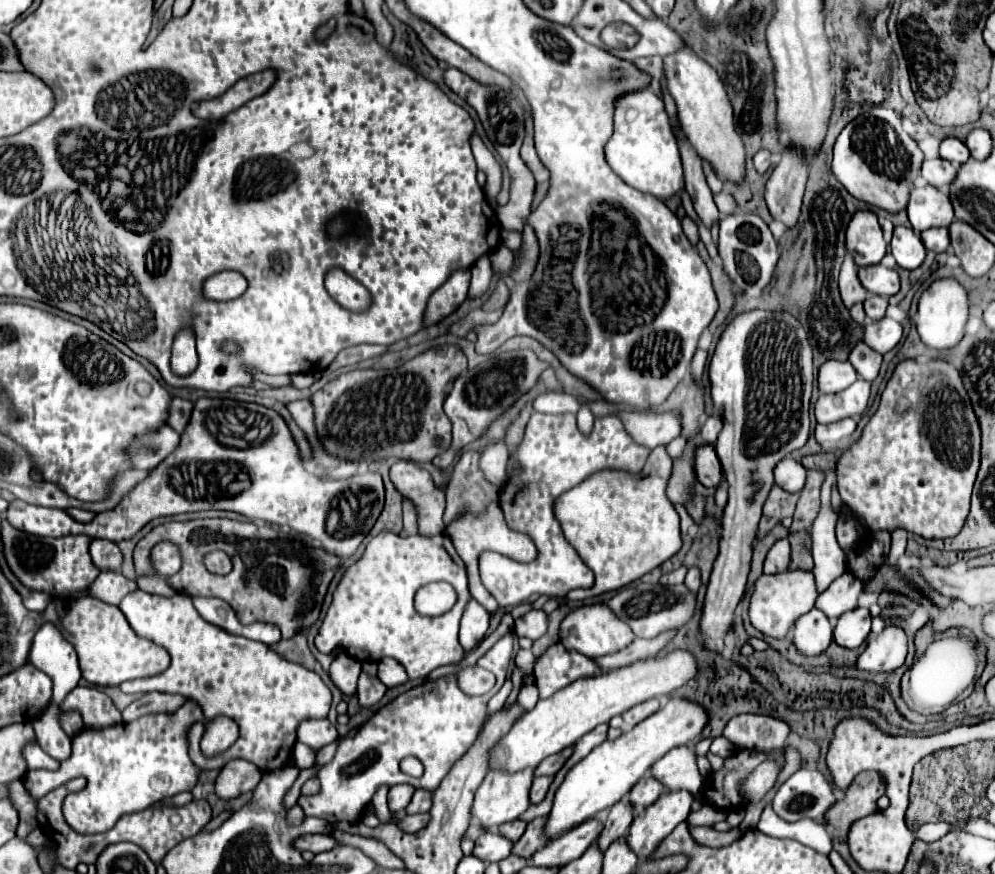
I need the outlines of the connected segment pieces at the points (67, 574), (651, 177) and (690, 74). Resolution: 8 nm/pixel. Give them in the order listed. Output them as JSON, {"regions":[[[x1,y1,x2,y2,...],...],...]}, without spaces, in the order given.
{"regions":[[[3,517,1,521,1,541,3,541,3,555,9,567,13,567,13,575,33,591,41,591,51,595,53,599,75,603,83,597,91,597,89,587,99,575,91,555,89,555,89,537,87,535,71,535,71,537,39,537,31,533,23,533]],[[641,87,623,93,613,103,613,135,605,143,609,167,633,189,667,199,683,189,683,169,677,141,671,133,663,101,649,89]],[[681,47,675,53,663,57,663,77,665,87,677,105,677,115,683,133,693,145,693,149,703,159,707,159,723,175,723,179,743,179,745,175,743,143,739,143,739,135,735,135,735,119,731,115,731,103,727,99,725,87,717,71,707,61,697,57,693,51]]]}

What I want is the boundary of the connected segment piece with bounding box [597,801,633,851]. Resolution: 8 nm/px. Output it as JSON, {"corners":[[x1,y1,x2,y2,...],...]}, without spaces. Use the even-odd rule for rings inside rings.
{"corners":[[619,801,615,807,609,809,609,815,607,815,607,821,605,821,607,827,603,829,603,835,599,835,597,847,601,851,605,851,613,841,625,837,629,827,631,827,631,821,633,821,631,807,627,807,627,803,623,803,623,801]]}

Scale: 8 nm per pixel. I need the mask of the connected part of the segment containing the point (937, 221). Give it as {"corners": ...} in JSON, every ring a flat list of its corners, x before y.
{"corners":[[931,185,917,187,911,191,907,213,909,213,911,227,917,233,931,227,949,227,951,221,955,219,947,195]]}

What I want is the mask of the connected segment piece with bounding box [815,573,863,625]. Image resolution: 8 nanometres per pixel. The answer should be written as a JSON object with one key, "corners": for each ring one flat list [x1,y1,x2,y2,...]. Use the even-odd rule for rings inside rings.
{"corners":[[843,573,817,597,815,609,823,611,831,625,835,625,843,613,853,611,857,607,857,597,861,595,861,591,863,583,851,573]]}

